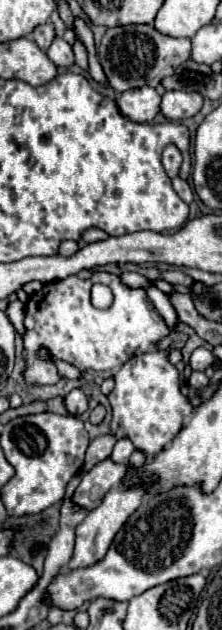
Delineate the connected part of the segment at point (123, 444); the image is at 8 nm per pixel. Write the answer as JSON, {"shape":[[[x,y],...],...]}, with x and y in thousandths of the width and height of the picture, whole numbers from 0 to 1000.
{"shape":[[[541,695],[505,714],[505,730],[532,733],[532,737],[577,737],[577,727],[586,721],[604,717],[604,705],[586,702],[586,695]]]}

